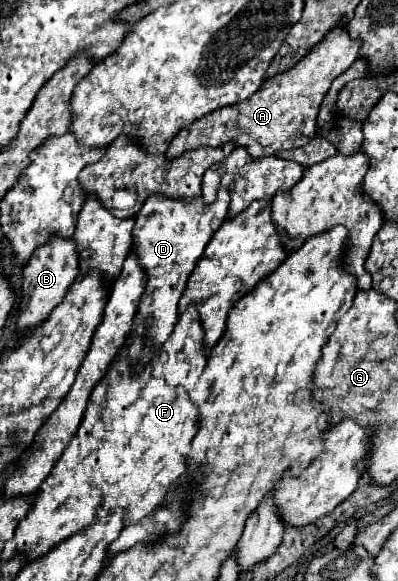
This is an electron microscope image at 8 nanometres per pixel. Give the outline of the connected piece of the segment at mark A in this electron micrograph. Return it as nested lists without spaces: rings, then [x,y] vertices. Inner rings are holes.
[[[336,28],[332,30],[298,66],[290,68],[284,74],[268,78],[262,82],[258,92],[250,96],[246,102],[238,106],[226,106],[226,110],[216,110],[206,118],[194,122],[194,126],[186,126],[178,136],[170,142],[166,150],[168,160],[176,160],[188,150],[198,150],[202,146],[220,146],[224,142],[234,142],[248,150],[252,158],[272,156],[278,150],[292,150],[306,146],[316,132],[316,116],[334,78],[338,78],[344,70],[348,70],[358,58],[360,42],[350,40],[348,30]]]

